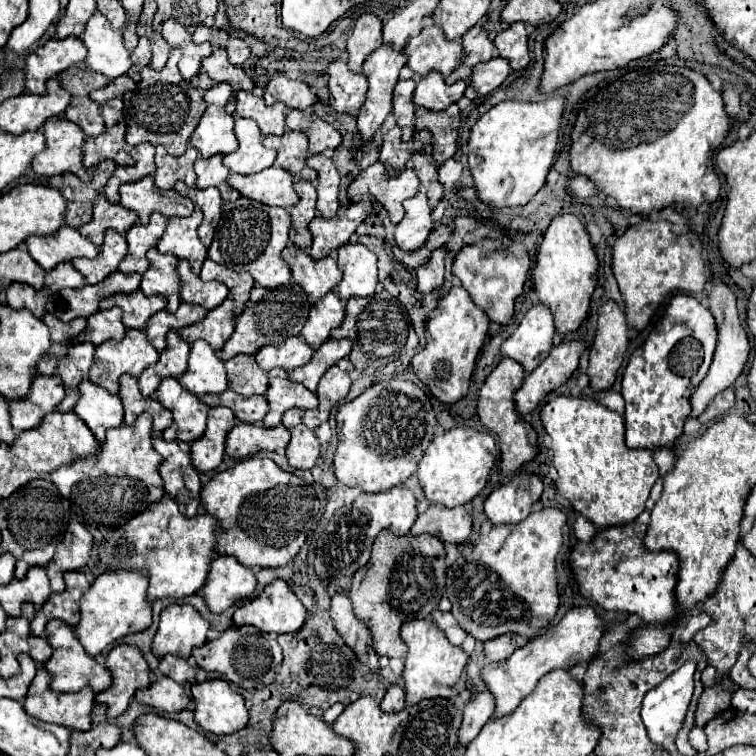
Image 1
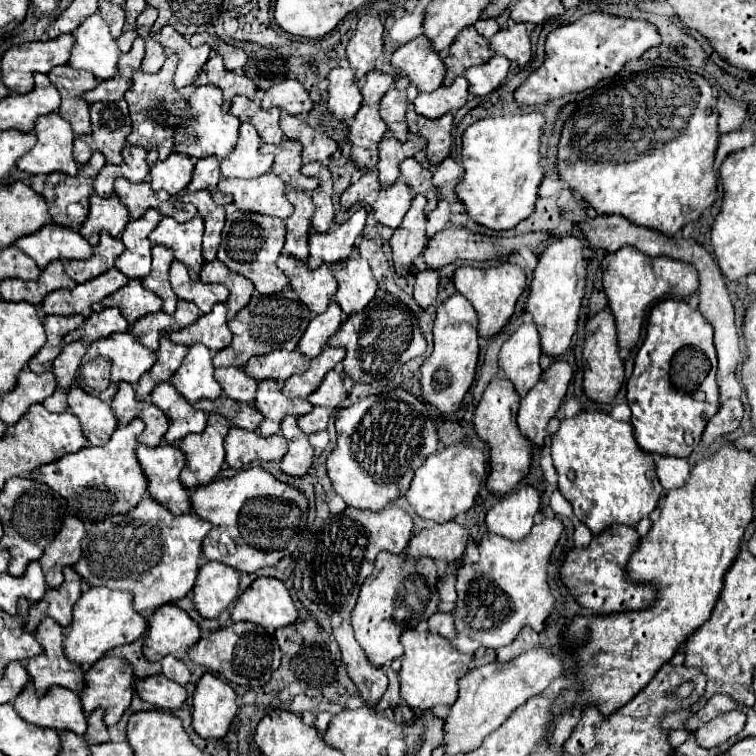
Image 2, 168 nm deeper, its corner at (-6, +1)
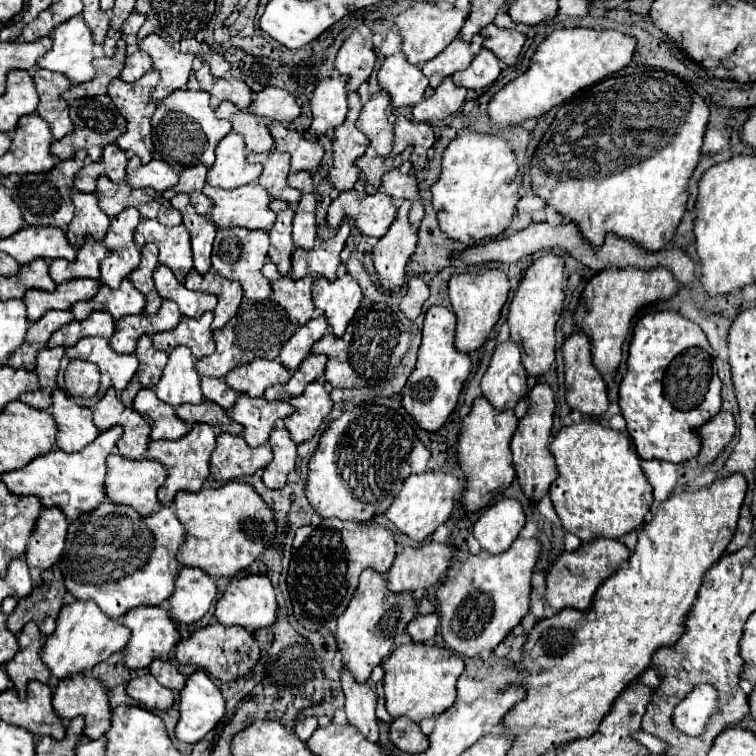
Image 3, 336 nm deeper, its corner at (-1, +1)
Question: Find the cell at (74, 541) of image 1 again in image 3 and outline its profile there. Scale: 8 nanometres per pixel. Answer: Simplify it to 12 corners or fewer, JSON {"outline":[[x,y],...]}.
{"outline":[[48,507],[26,543],[32,583],[60,559],[68,521]]}

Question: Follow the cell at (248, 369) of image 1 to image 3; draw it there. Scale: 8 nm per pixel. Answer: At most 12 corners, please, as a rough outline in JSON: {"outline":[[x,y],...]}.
{"outline":[[202,377],[204,399],[230,409],[238,393],[214,377]]}

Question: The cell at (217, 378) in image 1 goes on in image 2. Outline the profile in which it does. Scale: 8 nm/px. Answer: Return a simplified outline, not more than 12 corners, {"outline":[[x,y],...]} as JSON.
{"outline":[[191,345],[171,383],[191,403],[217,399],[213,353]]}

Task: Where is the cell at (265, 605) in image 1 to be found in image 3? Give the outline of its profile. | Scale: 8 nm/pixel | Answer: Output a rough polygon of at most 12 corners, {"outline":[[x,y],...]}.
{"outline":[[266,575],[232,579],[214,617],[244,629],[276,621]]}

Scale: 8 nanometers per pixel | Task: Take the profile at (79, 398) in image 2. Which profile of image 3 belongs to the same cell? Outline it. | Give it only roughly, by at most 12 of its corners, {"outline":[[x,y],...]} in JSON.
{"outline":[[52,393],[56,447],[74,453],[98,437],[88,407]]}

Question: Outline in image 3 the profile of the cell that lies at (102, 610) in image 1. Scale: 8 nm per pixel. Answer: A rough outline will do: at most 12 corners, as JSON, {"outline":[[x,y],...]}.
{"outline":[[94,601],[62,607],[40,657],[56,679],[122,651],[130,629]]}

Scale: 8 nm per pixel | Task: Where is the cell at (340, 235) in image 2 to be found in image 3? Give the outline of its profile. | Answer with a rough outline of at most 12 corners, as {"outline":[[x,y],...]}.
{"outline":[[350,227],[322,241],[318,249],[296,249],[292,279],[336,279],[340,251]]}

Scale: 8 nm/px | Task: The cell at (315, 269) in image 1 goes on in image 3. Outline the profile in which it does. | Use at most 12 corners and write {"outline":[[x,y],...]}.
{"outline":[[272,261],[262,275],[272,301],[288,311],[292,325],[314,317],[312,277],[282,277]]}

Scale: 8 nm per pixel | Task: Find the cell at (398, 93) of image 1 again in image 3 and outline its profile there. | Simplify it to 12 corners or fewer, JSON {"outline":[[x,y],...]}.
{"outline":[[390,97],[370,99],[356,121],[378,157],[392,151]]}

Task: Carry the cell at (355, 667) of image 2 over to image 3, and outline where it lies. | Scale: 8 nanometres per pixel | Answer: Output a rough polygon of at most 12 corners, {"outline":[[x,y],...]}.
{"outline":[[342,667],[346,719],[378,743],[376,695]]}

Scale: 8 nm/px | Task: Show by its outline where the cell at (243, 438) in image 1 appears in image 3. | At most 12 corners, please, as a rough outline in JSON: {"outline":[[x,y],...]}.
{"outline":[[220,433],[210,461],[216,481],[252,475],[272,461],[270,445],[248,447]]}

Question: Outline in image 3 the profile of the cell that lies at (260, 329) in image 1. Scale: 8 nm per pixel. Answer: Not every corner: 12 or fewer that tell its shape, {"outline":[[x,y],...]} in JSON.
{"outline":[[242,301],[214,331],[200,377],[278,359],[296,327],[274,301]]}

